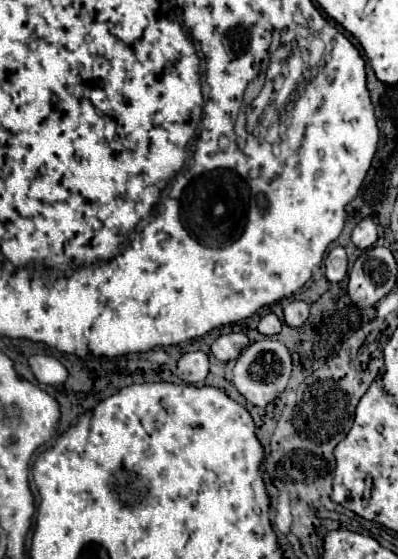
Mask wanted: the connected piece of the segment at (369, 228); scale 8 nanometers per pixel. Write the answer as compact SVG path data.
M361 219L355 229L353 229L353 235L351 235L353 243L359 247L359 249L369 249L375 245L377 241L377 223L373 219Z

